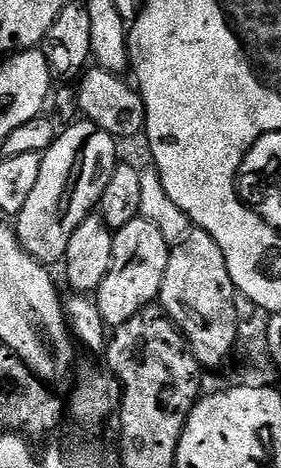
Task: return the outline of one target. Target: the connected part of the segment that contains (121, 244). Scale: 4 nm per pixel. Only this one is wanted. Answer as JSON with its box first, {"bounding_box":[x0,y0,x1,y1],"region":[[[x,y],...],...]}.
{"bounding_box":[96,215,171,327],"region":[[[140,215],[115,232],[112,267],[96,291],[96,302],[107,326],[117,327],[128,323],[128,319],[136,316],[141,309],[151,308],[159,300],[171,248],[164,231],[160,231],[158,224],[148,217]]]}

